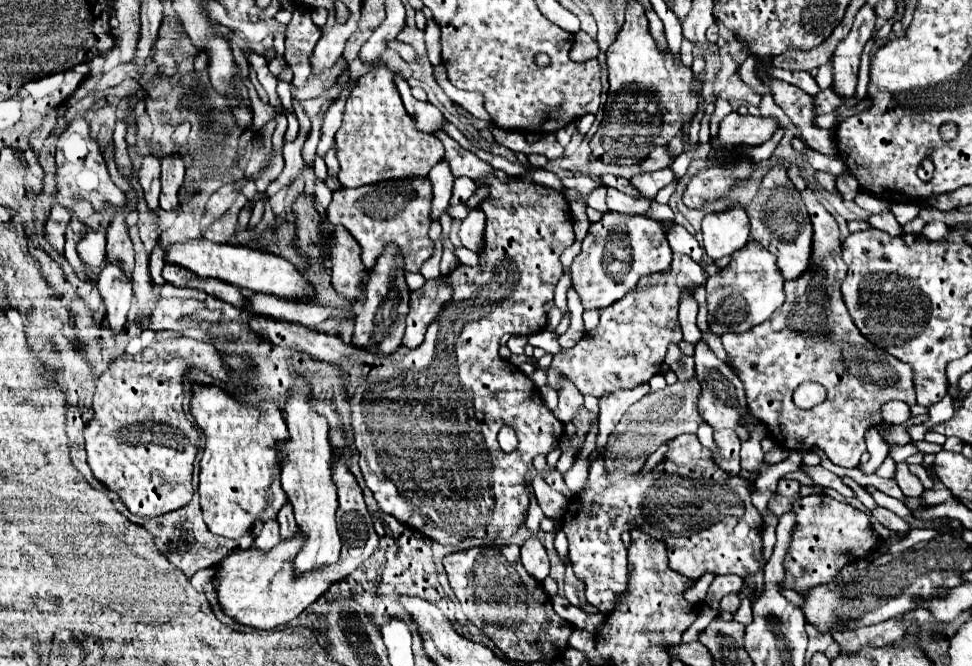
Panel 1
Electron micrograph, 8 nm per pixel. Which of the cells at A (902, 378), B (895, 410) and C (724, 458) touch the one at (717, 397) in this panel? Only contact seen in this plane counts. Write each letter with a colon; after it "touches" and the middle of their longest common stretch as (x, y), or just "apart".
A: touches (744, 393)
B: apart
C: touches (723, 428)

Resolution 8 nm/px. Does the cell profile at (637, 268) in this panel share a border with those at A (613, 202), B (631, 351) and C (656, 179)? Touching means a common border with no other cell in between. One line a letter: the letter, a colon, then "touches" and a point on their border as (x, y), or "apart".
A: touches (625, 213)
B: touches (631, 288)
C: apart

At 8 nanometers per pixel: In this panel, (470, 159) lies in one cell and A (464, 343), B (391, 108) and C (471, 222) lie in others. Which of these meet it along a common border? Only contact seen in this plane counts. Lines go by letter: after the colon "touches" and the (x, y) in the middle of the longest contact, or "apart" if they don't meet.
A: touches (492, 174)
B: touches (442, 145)
C: apart

